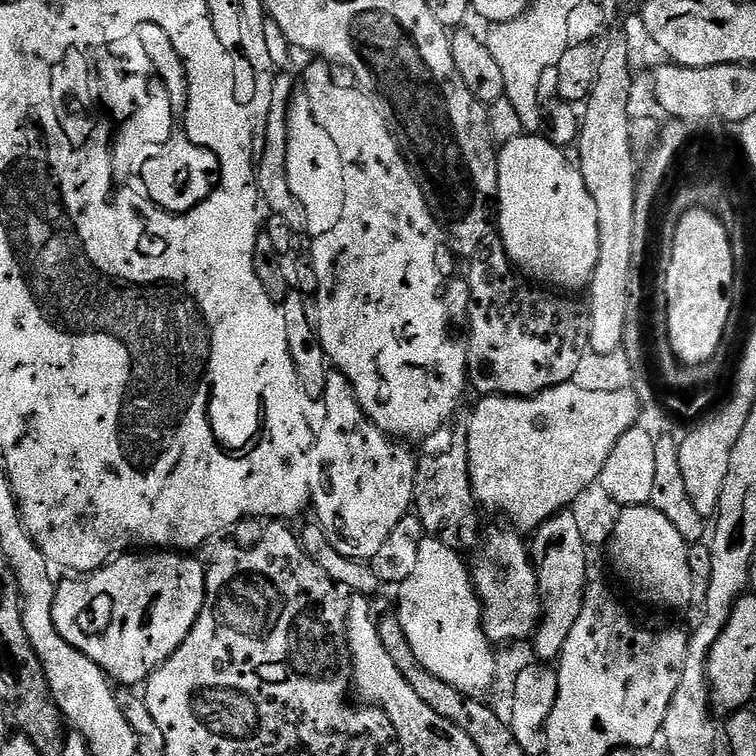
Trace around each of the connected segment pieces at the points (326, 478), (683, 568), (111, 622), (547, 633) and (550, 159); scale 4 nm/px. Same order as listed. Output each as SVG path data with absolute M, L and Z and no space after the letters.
M329 371L326 378L326 390L322 397L324 403L324 425L319 425L318 439L314 444L314 460L317 465L324 467L324 472L317 471L312 477L312 494L310 497L311 507L316 507L315 519L318 521L324 533L330 538L330 542L334 546L334 550L338 550L338 554L342 554L351 560L371 561L372 557L378 554L378 550L382 550L382 542L386 542L386 538L390 538L390 530L394 530L394 526L398 526L398 522L402 522L402 518L409 515L410 509L413 507L413 496L415 478L417 472L417 457L412 457L411 447L405 446L403 443L397 442L388 433L382 431L378 425L366 413L364 413L360 404L356 400L356 395L352 389L352 383L342 375L341 372Z
M651 504L623 507L608 543L617 572L646 592L652 601L668 608L686 608L694 598L696 581L688 565L688 548L688 541L674 524Z
M152 552L149 556L124 556L81 580L60 580L52 617L56 633L86 658L93 660L117 685L143 685L148 677L182 646L204 605L205 565L176 552Z
M571 510L554 513L549 520L542 522L530 536L530 555L532 565L536 568L536 581L540 587L540 607L542 619L531 637L530 645L536 651L535 659L540 662L559 661L562 646L566 646L566 638L570 638L570 630L574 630L574 622L578 622L578 614L582 614L584 605L584 589L588 587L588 565L590 563L590 547L583 540L578 528L578 521Z
M521 134L502 144L498 152L498 235L513 265L537 264L550 279L583 289L592 280L594 266L598 266L598 206L586 190L579 167L563 154L540 134Z

